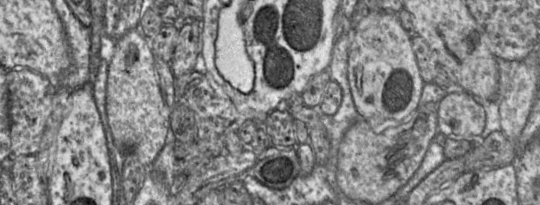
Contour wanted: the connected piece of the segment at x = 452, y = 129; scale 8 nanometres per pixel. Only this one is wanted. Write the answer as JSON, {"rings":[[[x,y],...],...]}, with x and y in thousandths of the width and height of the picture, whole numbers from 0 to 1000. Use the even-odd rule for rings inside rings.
{"rings":[[[865,454],[828,459],[811,502],[811,644],[846,678],[891,678],[900,551]]]}

